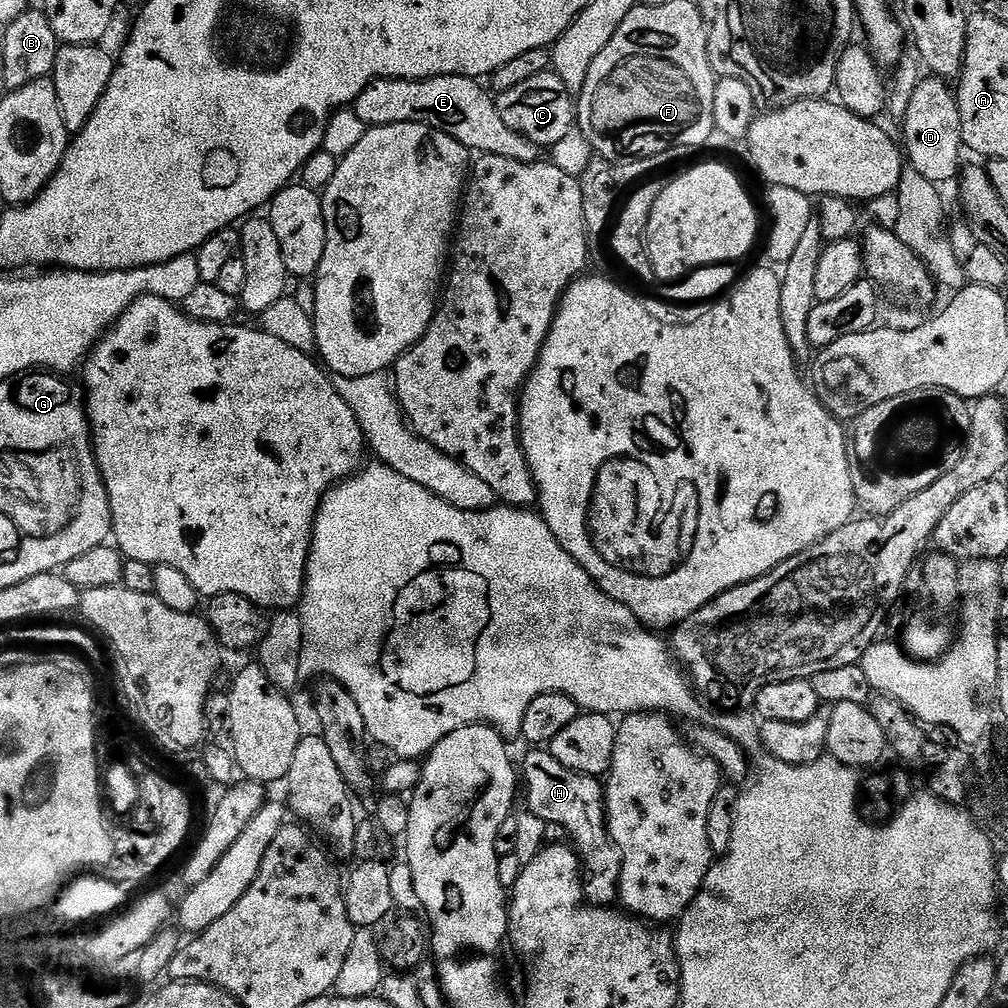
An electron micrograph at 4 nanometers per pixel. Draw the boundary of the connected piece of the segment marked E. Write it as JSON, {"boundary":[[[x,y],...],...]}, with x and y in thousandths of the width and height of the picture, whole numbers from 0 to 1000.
{"boundary":[[[432,75],[426,79],[372,79],[351,104],[353,116],[365,127],[392,123],[427,125],[450,137],[465,152],[510,157],[510,161],[531,163],[537,158],[537,144],[506,129],[494,113],[489,92],[475,78],[466,75]]]}

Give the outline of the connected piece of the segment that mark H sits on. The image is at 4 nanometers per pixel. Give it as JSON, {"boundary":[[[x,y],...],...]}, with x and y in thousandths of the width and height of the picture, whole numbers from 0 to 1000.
{"boundary":[[[528,744],[518,758],[518,794],[536,813],[557,821],[569,838],[577,858],[579,892],[586,900],[610,898],[615,879],[615,846],[603,826],[603,809],[599,806],[599,784],[590,770],[578,770],[554,756],[547,745]]]}

